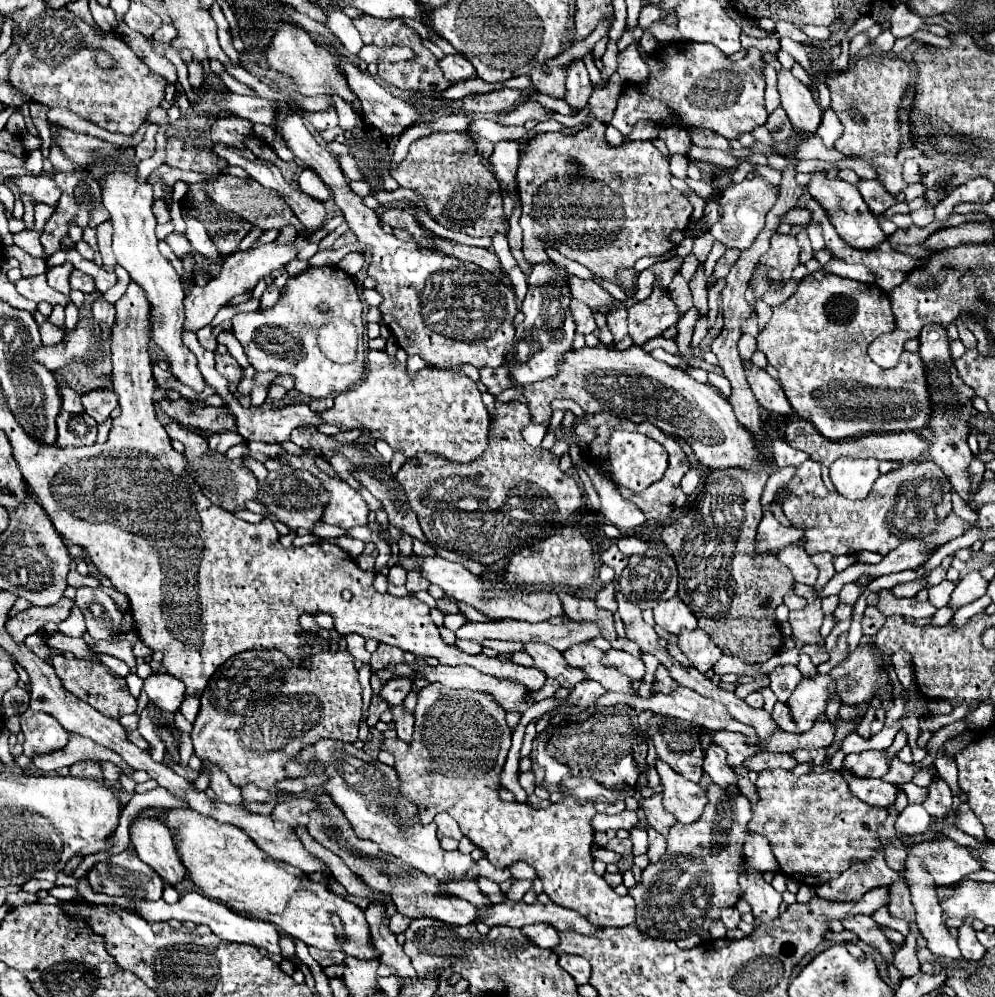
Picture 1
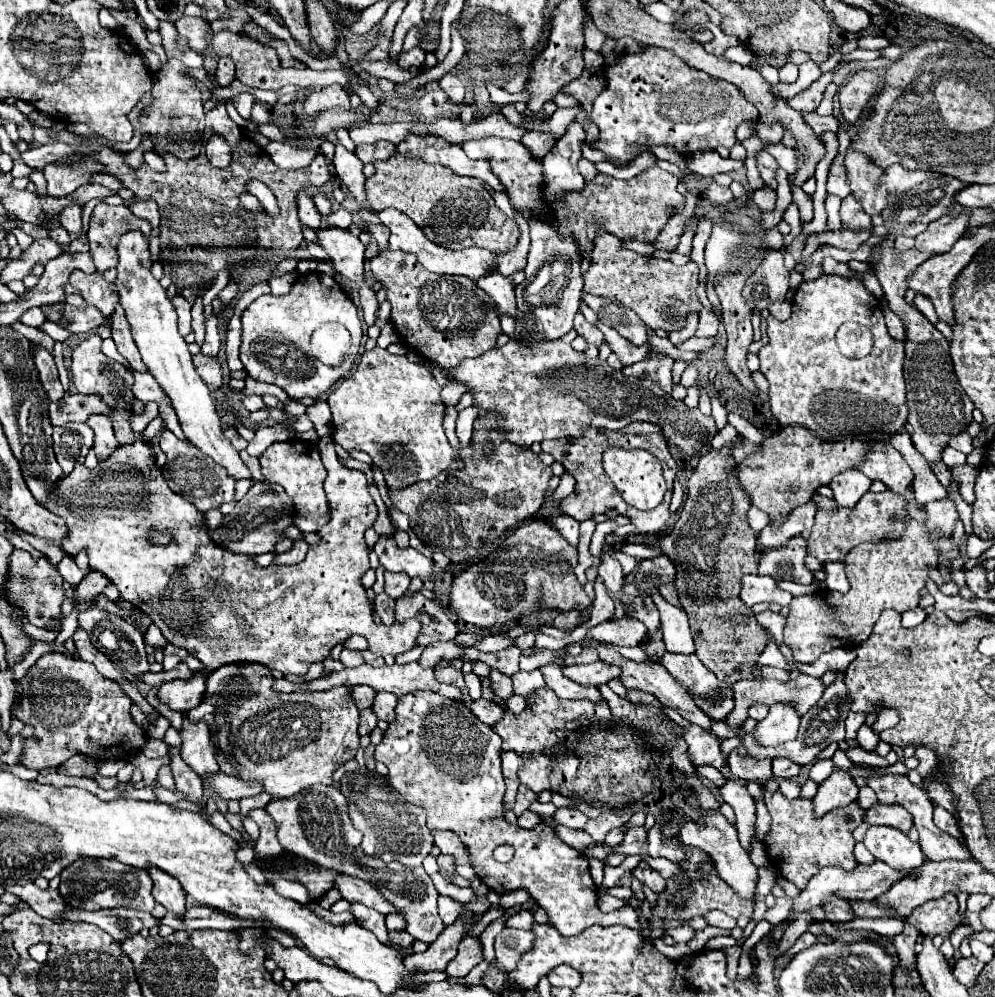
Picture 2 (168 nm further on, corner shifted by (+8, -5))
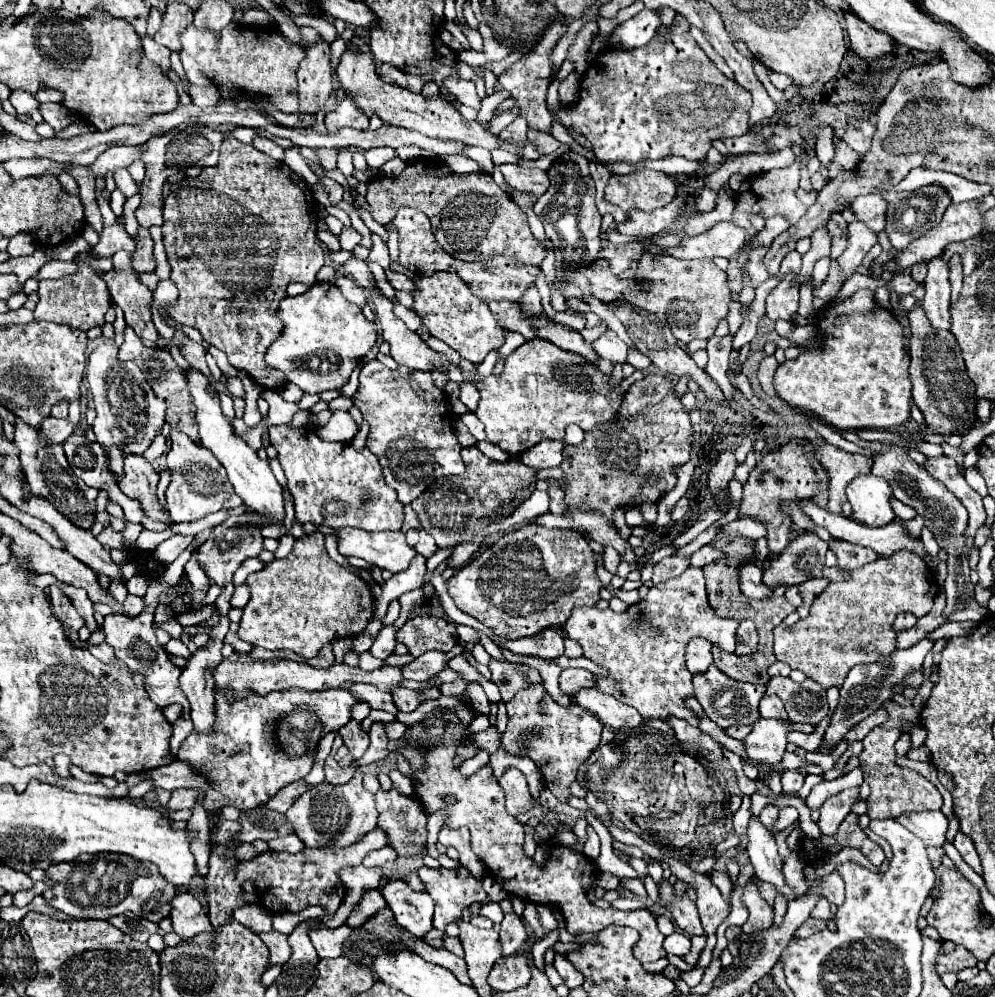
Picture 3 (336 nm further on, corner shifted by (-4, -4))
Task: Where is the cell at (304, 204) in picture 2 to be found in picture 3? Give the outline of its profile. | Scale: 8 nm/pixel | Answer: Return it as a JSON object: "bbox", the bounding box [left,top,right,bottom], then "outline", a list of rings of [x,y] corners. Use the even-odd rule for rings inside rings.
{"bbox":[317,229,341,251],"outline":[[[321,229],[321,231],[317,233],[317,237],[319,237],[329,249],[333,249],[333,251],[341,249],[341,247],[339,247],[339,239],[337,239],[337,235],[333,235],[329,229]]]}

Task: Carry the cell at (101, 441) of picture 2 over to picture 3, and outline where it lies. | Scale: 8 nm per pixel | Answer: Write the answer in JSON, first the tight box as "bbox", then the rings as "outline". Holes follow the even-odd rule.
{"bbox":[117,453,169,521],"outline":[[[123,453],[123,475],[117,483],[119,489],[127,497],[139,499],[151,519],[169,521],[169,517],[161,509],[157,495],[155,495],[157,483],[159,483],[159,475],[143,455]]]}

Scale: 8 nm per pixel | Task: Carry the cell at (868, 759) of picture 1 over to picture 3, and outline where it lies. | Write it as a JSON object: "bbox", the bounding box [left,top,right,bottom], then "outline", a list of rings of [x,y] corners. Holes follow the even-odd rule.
{"bbox":[817,787,859,835],"outline":[[[859,787],[845,789],[833,797],[829,797],[821,805],[821,817],[817,821],[823,835],[833,835],[839,827],[839,823],[845,819],[845,815],[851,811],[851,807],[859,801]]]}

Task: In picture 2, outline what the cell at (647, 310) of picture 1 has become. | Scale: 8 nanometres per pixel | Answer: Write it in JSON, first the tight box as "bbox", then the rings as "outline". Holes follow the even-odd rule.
{"bbox":[595,320,649,366],"outline":[[[597,320],[595,326],[605,334],[607,346],[617,354],[617,358],[623,362],[623,366],[631,366],[631,364],[643,360],[643,358],[649,354],[647,346],[637,346],[637,348],[633,348],[629,342],[625,342],[625,340],[617,334],[617,330],[609,328],[609,326],[603,324],[601,320]]]}

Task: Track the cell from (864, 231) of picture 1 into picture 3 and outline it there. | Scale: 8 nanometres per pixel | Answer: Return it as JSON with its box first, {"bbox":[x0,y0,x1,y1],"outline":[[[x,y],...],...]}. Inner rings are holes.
{"bbox":[909,305,977,435],"outline":[[[915,305],[909,313],[911,343],[909,343],[909,379],[913,383],[913,403],[921,409],[927,427],[937,435],[955,435],[967,433],[977,421],[977,395],[975,387],[967,375],[963,355],[955,335],[951,331],[935,329],[921,305]]]}

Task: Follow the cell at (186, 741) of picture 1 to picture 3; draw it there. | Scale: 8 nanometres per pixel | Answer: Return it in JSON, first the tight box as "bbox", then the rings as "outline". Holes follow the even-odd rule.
{"bbox":[165,639,191,661],"outline":[[[171,639],[171,641],[165,645],[165,649],[167,649],[167,653],[173,653],[173,655],[185,659],[185,661],[187,661],[189,655],[191,655],[191,651],[181,643],[181,639]]]}

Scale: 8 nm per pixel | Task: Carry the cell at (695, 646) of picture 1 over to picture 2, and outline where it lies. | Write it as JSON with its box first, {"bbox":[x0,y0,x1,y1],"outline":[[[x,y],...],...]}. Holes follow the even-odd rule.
{"bbox":[661,652,733,720],"outline":[[[667,652],[661,658],[661,664],[685,688],[685,692],[693,698],[697,708],[701,708],[713,720],[725,718],[733,710],[733,690],[729,686],[723,686],[723,682],[719,682],[717,676],[711,670],[707,670],[695,654],[683,656]]]}

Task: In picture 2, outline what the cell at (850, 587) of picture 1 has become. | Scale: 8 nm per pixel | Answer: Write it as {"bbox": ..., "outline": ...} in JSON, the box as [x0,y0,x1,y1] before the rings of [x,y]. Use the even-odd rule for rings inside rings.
{"bbox":[823,560,849,592],"outline":[[[843,560],[823,562],[823,570],[825,570],[825,586],[829,590],[835,590],[835,592],[849,590],[849,580],[847,580],[845,570],[843,570]]]}

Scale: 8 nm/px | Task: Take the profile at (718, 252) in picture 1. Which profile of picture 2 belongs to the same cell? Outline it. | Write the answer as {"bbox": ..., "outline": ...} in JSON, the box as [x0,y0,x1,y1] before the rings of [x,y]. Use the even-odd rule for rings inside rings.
{"bbox":[695,308,719,336],"outline":[[[703,308],[699,314],[699,326],[697,326],[695,336],[715,336],[717,328],[719,328],[717,316],[711,312],[705,312],[705,308]]]}

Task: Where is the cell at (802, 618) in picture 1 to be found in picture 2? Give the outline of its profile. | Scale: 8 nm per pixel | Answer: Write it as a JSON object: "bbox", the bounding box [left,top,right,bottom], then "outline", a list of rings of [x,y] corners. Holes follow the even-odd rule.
{"bbox":[783,498,959,664],"outline":[[[951,498],[929,502],[925,508],[927,522],[919,524],[911,518],[905,518],[905,530],[899,540],[885,544],[859,544],[847,554],[847,578],[851,582],[849,592],[841,594],[831,590],[817,590],[815,594],[791,600],[783,642],[791,648],[797,662],[811,664],[823,652],[835,648],[859,648],[859,644],[869,638],[877,616],[883,610],[893,608],[897,612],[907,612],[919,606],[919,592],[925,588],[925,580],[929,578],[927,570],[937,566],[939,556],[935,544],[929,540],[927,530],[941,528],[943,534],[949,536],[959,518]]]}

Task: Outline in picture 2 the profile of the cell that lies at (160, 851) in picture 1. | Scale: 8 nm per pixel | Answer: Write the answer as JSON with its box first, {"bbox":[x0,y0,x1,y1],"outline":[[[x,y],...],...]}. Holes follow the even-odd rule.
{"bbox":[149,868,187,918],"outline":[[[149,868],[149,874],[153,878],[153,898],[169,912],[183,918],[187,912],[187,900],[185,892],[181,890],[181,884],[177,884],[173,876],[161,872],[159,868]]]}

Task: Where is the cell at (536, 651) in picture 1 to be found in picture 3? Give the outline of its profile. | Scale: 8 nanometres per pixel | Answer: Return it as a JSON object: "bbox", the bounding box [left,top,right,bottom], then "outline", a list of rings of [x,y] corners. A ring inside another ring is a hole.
{"bbox":[569,689,643,729],"outline":[[[581,689],[573,695],[569,695],[573,703],[585,707],[591,713],[597,713],[601,717],[603,725],[617,729],[631,729],[631,727],[639,727],[643,723],[641,715],[637,711],[633,711],[633,707],[617,701],[615,697],[599,691],[599,689]]]}

